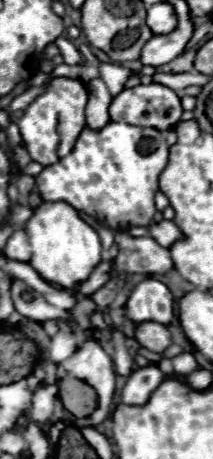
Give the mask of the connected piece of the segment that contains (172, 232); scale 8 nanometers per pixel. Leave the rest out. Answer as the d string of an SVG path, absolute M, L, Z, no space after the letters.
M162 220L158 224L152 224L148 230L150 230L150 236L164 248L170 248L182 236L180 228L170 220Z

